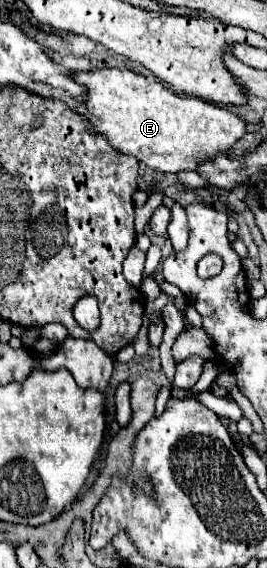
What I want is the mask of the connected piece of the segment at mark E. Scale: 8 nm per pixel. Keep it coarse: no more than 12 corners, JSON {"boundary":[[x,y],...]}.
{"boundary":[[127,68],[77,72],[87,120],[159,172],[191,172],[247,122]]}

